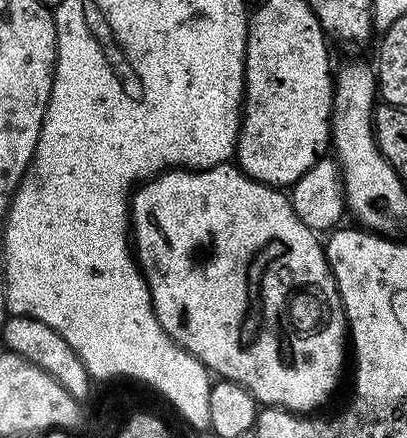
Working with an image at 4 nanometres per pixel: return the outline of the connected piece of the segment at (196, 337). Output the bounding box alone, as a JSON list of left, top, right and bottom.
[130,163,348,413]

